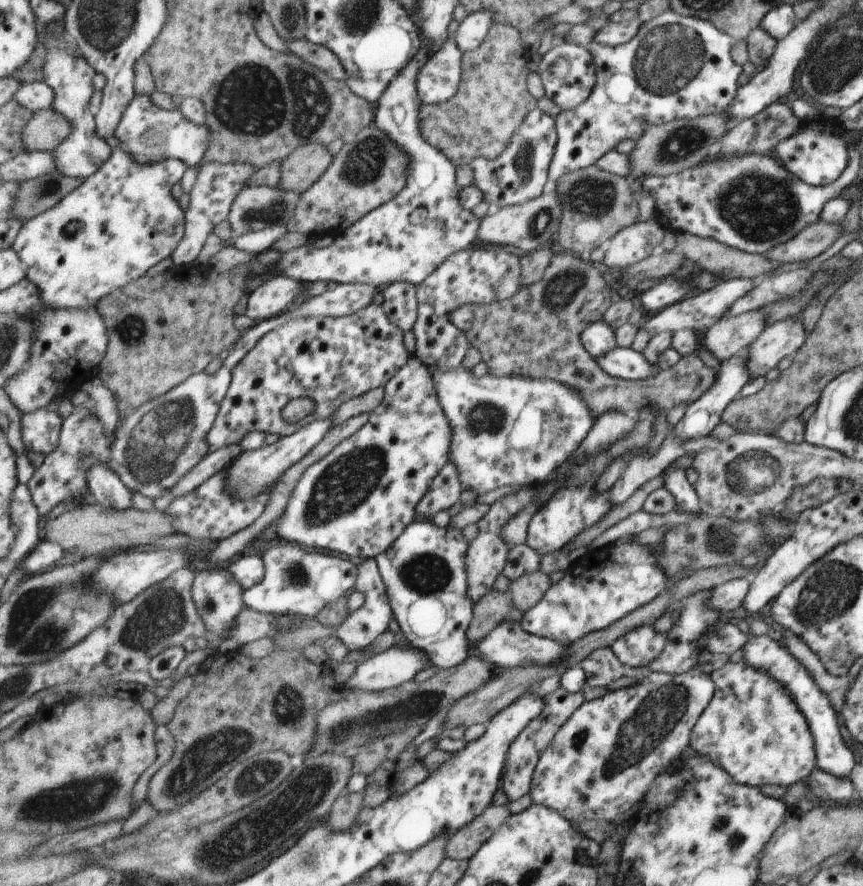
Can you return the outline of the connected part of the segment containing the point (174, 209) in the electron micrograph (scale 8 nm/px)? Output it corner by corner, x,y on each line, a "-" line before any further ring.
112,148
111,158
96,175
84,180
72,194
44,214
29,219
13,247
28,267
28,280
41,292
38,316
60,315
64,310
95,308
115,290
140,280
155,264
172,257
186,236
186,212
173,198
173,186
189,166
177,158
157,164
139,164
123,148

